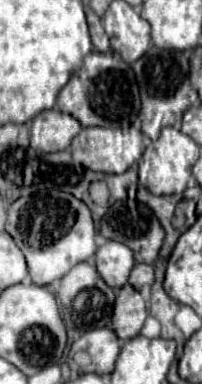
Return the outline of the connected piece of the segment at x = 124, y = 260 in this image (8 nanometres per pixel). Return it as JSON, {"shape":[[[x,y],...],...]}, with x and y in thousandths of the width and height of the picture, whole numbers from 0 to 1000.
{"shape":[[[530,625],[470,656],[470,698],[550,750],[599,750],[629,734],[658,688],[658,656],[619,635],[589,635],[569,625]]]}

